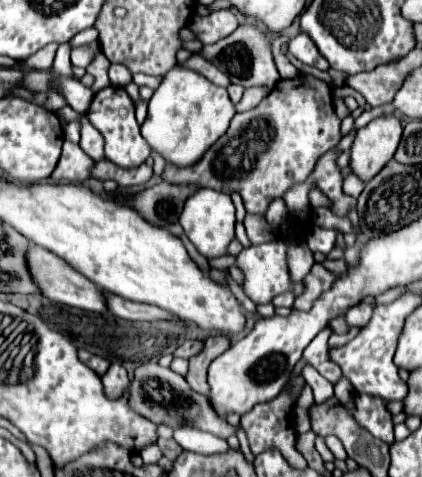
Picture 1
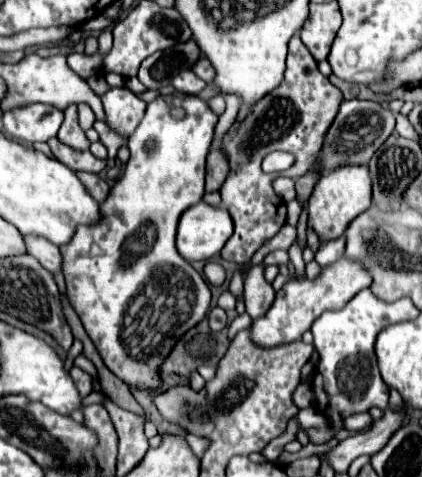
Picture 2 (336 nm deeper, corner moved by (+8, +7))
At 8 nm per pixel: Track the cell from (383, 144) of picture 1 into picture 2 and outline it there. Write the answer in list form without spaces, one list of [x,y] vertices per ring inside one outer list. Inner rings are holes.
[[[366,165],[360,167],[340,167],[328,175],[322,175],[314,187],[308,201],[308,227],[318,235],[318,239],[332,241],[344,235],[348,223],[370,207],[370,173]]]

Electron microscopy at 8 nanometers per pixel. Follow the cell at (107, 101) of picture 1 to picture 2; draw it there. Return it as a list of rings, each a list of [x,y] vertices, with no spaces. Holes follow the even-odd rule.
[[[126,87],[110,89],[102,95],[102,103],[108,127],[126,137],[132,135],[132,131],[138,127],[146,111],[146,103]]]

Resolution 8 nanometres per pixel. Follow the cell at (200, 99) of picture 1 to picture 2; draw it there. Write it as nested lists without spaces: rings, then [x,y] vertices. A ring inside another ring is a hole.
[[[172,93],[168,97],[158,97],[156,101],[148,103],[148,109],[146,109],[146,115],[142,119],[142,123],[138,125],[138,129],[132,133],[132,137],[128,139],[128,149],[130,149],[130,159],[126,163],[126,169],[122,173],[122,177],[114,183],[112,187],[112,193],[108,193],[106,201],[100,203],[100,221],[96,221],[96,225],[80,225],[76,227],[76,233],[72,235],[72,241],[68,245],[60,245],[60,251],[62,251],[62,257],[64,257],[64,279],[66,279],[66,293],[68,293],[68,299],[70,299],[70,305],[74,307],[74,311],[78,313],[88,337],[92,339],[94,347],[98,349],[104,365],[118,377],[122,379],[128,387],[132,389],[140,389],[140,391],[158,391],[160,385],[162,385],[162,379],[160,379],[160,365],[164,363],[164,357],[168,357],[168,353],[172,351],[172,345],[176,345],[176,341],[192,327],[196,327],[208,313],[210,309],[210,301],[212,301],[212,295],[210,295],[210,289],[208,289],[208,283],[202,279],[202,275],[176,251],[176,245],[174,245],[174,237],[176,237],[176,225],[178,225],[178,219],[180,215],[196,205],[202,195],[204,195],[204,167],[206,167],[206,155],[208,155],[208,147],[212,143],[212,135],[214,135],[214,125],[216,125],[218,117],[208,109],[206,101],[202,101],[200,97],[196,95],[186,95],[186,93]],[[174,107],[182,107],[186,111],[186,117],[184,119],[174,119],[170,115],[170,111]]]

